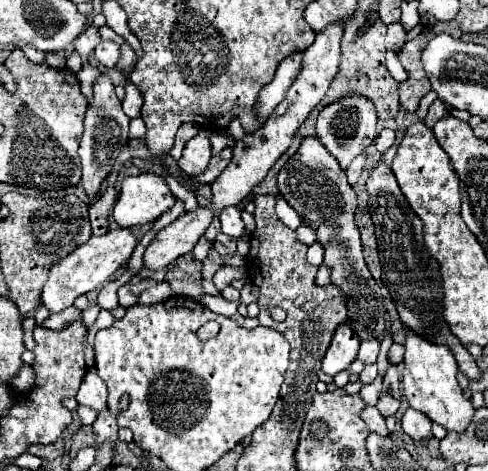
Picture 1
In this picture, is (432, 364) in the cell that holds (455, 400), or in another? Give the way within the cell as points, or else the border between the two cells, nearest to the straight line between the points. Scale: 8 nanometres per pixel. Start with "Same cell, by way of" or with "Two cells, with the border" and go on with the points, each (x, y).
Same cell, by way of (443, 383)

